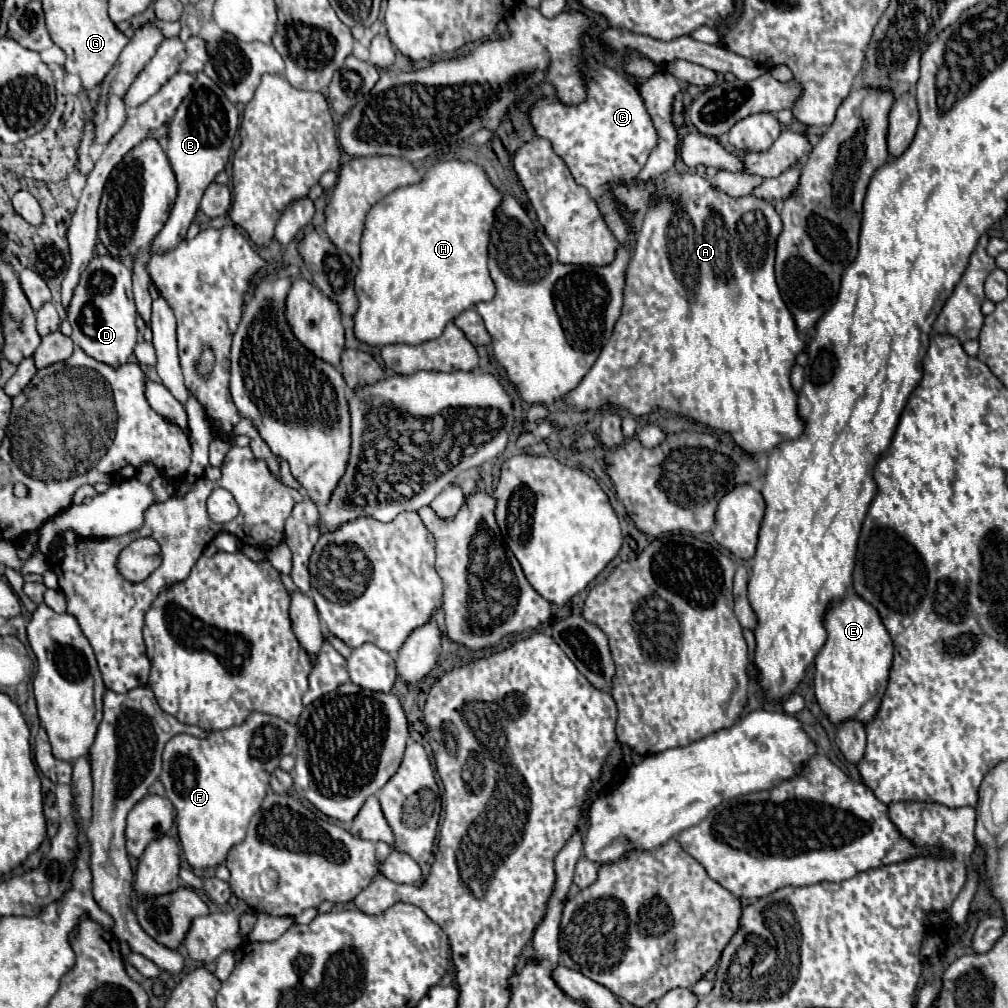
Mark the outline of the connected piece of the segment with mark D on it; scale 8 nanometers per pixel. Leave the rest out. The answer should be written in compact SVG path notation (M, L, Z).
M110 254L94 256L82 274L80 284L74 290L74 298L68 308L68 322L72 324L72 340L88 356L110 366L128 362L138 330L136 330L136 306L132 296L132 272L122 264L122 260Z

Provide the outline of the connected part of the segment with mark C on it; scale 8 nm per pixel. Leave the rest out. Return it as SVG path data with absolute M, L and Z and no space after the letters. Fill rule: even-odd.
M588 62L586 70L590 78L588 98L576 106L560 104L556 98L544 98L530 110L532 126L536 136L552 142L556 154L568 164L576 182L580 182L592 194L592 198L596 198L596 204L600 206L600 212L604 212L608 228L616 240L620 244L628 244L630 234L616 210L614 200L610 198L618 186L606 184L614 180L630 182L644 168L650 150L658 142L658 134L638 94L638 88L634 88L626 76L598 62Z

